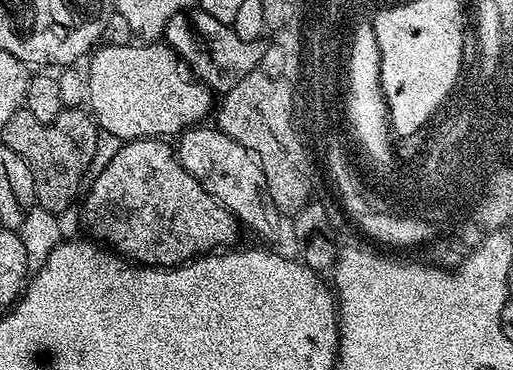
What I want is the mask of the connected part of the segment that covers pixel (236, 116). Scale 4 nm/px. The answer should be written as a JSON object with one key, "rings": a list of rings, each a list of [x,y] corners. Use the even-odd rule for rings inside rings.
{"rings":[[[260,70],[250,72],[243,80],[234,81],[230,85],[231,89],[228,90],[227,97],[223,100],[223,105],[220,108],[218,105],[217,127],[229,138],[241,142],[241,146],[245,146],[249,151],[257,150],[257,148],[253,149],[253,146],[247,147],[249,118],[251,118],[251,128],[255,128],[251,130],[251,142],[255,144],[257,140],[257,146],[261,146],[258,157],[265,174],[267,192],[276,210],[284,217],[291,218],[307,204],[312,203],[313,196],[311,196],[311,160],[307,157],[307,148],[303,145],[298,130],[295,129],[295,92],[287,83],[286,79],[274,80],[267,77]],[[253,108],[277,108],[277,110],[283,110],[283,114],[277,114],[277,116],[271,114],[267,118],[271,120],[271,126],[269,126],[267,122],[263,122],[265,120],[263,110],[259,110],[257,114],[253,112]],[[253,116],[255,116],[255,122],[253,122]],[[257,122],[259,122],[259,132],[257,132]]]}

